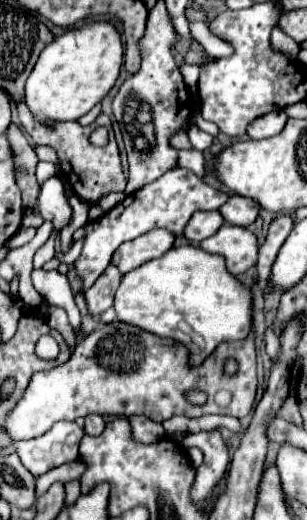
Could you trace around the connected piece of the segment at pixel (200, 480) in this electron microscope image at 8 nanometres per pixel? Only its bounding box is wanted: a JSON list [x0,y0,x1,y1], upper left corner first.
[183,431,229,503]

